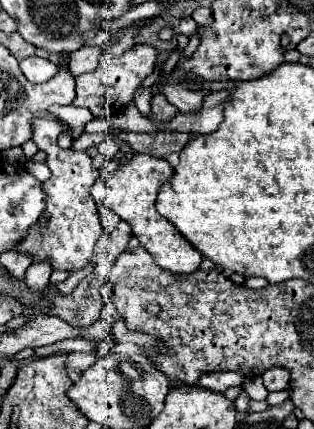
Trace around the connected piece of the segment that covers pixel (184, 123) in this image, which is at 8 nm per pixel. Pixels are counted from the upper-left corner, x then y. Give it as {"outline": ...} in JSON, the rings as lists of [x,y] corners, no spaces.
{"outline":[[[213,92],[203,100],[199,114],[177,114],[173,120],[163,122],[163,128],[169,132],[189,132],[189,134],[209,134],[219,128],[223,122],[223,104],[227,102],[229,92]]]}

